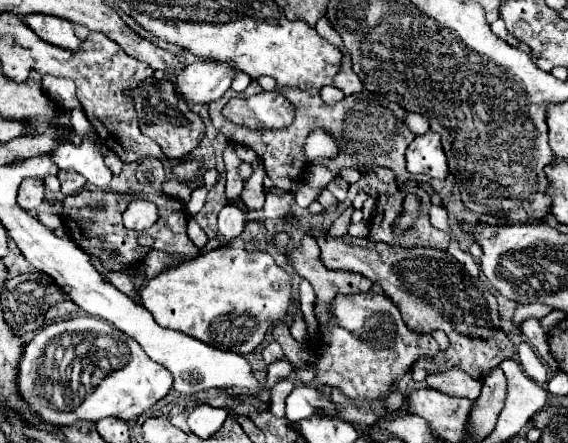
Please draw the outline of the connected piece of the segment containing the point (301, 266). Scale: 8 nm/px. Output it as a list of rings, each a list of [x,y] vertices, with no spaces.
[[[308,235],[302,239],[300,247],[286,251],[286,257],[290,259],[290,263],[292,263],[292,267],[296,269],[296,273],[298,273],[302,279],[310,281],[310,285],[314,287],[314,293],[317,299],[317,304],[314,306],[314,313],[322,325],[326,325],[326,321],[328,321],[328,307],[326,307],[326,305],[328,305],[338,293],[360,293],[360,291],[370,291],[370,289],[374,287],[374,283],[372,283],[368,277],[362,277],[360,273],[350,273],[350,271],[342,271],[342,269],[338,269],[338,271],[326,269],[324,263],[320,261],[320,249],[318,249],[316,239],[312,239],[312,237],[308,237]]]

